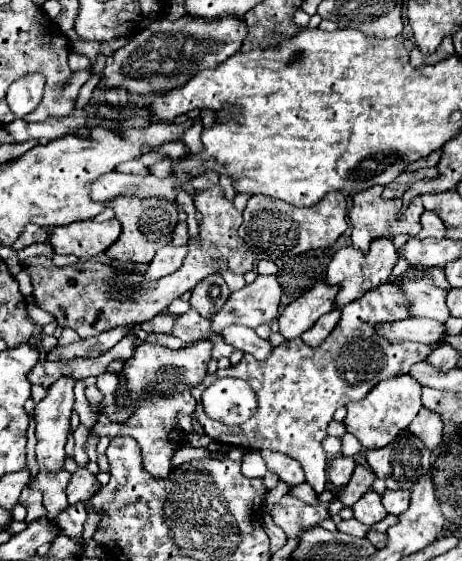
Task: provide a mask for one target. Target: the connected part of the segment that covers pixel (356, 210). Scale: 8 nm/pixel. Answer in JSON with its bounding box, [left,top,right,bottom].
[349,185,425,251]

